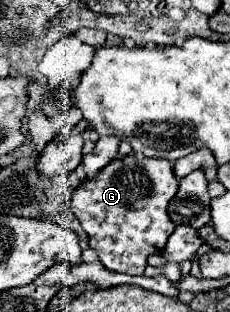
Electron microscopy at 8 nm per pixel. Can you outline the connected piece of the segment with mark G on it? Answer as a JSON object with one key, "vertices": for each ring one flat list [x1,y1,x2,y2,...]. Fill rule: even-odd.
{"vertices":[[131,152,125,158,111,160,97,176,81,182,73,192,71,210,79,218,83,230,89,236,89,246,97,252,101,264,113,272,143,274,147,266,147,256,161,254,167,238,173,234,175,224,167,216,167,204,177,194,177,176,167,160,147,158,141,152]]}

